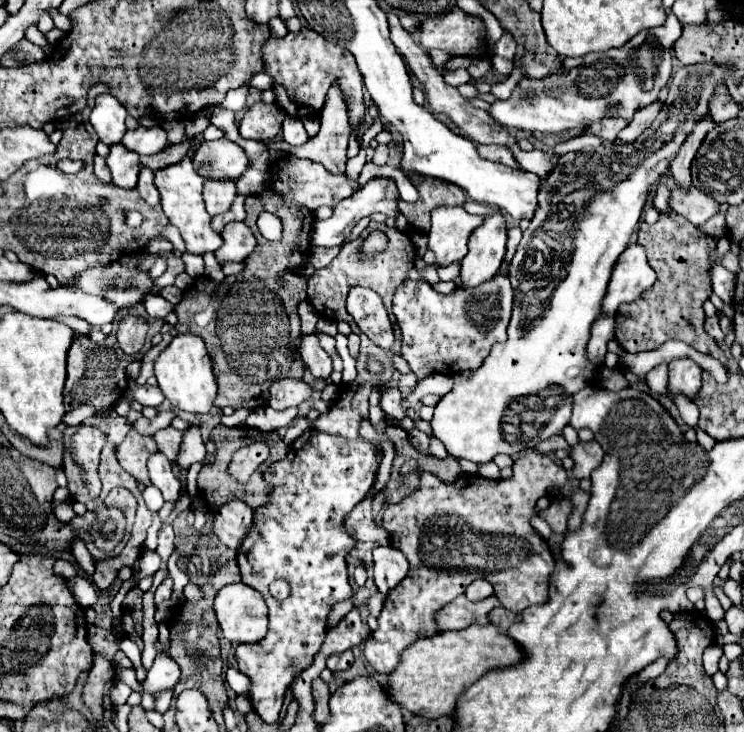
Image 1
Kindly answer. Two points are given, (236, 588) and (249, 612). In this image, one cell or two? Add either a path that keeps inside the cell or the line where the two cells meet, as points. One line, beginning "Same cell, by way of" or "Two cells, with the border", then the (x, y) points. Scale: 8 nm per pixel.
Same cell, by way of (246, 600)

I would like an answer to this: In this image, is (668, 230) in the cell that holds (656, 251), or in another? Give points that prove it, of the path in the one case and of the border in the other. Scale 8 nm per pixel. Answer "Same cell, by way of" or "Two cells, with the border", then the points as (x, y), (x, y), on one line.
Same cell, by way of (659, 238)

